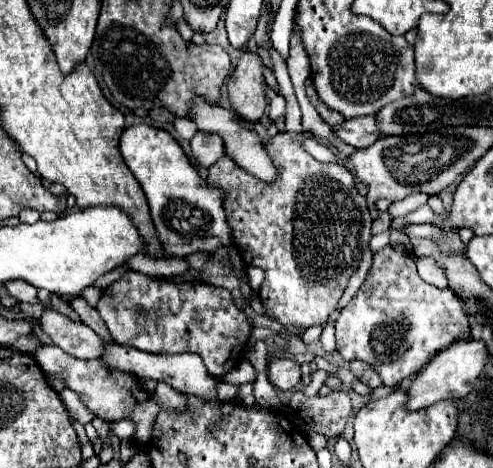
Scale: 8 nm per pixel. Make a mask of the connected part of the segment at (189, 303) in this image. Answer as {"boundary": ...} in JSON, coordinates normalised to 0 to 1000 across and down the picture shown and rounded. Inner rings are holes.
{"boundary":[[[256,581],[239,603],[223,607],[207,624],[195,662],[235,735],[312,756],[394,752],[438,808],[454,808],[491,769],[511,714],[511,684],[475,650],[462,620],[414,603],[345,607],[288,581]]]}

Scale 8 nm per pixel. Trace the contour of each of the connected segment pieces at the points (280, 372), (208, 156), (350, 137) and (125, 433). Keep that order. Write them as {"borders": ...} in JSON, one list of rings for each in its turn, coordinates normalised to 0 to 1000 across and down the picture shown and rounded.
{"borders":[[[[556,765],[544,778],[544,812],[568,833],[592,833],[609,816],[609,778],[584,765]]],[[[398,282],[394,295],[385,299],[385,312],[389,312],[389,333],[418,359],[426,359],[442,338],[454,333],[454,303],[438,286]]],[[[763,244],[755,248],[730,248],[730,252],[714,252],[702,256],[690,278],[677,282],[690,299],[698,299],[702,308],[714,308],[722,316],[742,316],[755,312],[767,295],[771,295],[771,278],[767,278],[767,252]]],[[[239,897],[239,902],[223,902],[223,919],[227,927],[235,927],[239,936],[264,936],[276,927],[276,910],[268,897]]]]}

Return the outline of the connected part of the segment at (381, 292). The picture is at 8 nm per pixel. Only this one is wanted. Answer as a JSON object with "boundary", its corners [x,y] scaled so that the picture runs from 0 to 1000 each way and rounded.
{"boundary":[[[779,526],[759,538],[755,568],[726,628],[710,641],[710,650],[690,667],[682,684],[682,748],[698,769],[734,769],[746,774],[775,808],[775,816],[791,829],[815,821],[819,808],[844,803],[888,748],[901,748],[917,731],[945,722],[953,714],[949,671],[933,645],[933,637],[913,615],[884,615],[864,607],[844,581],[844,551],[832,538],[807,538],[795,526]]]}

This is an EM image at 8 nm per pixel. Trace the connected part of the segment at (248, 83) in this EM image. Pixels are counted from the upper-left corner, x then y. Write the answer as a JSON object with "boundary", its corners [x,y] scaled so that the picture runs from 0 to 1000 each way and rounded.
{"boundary":[[[499,103],[462,171],[462,205],[479,239],[507,265],[519,265],[544,226],[535,184],[531,124]]]}

